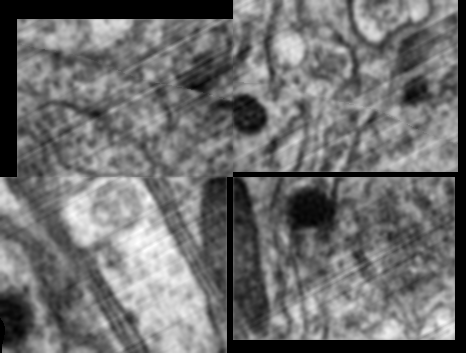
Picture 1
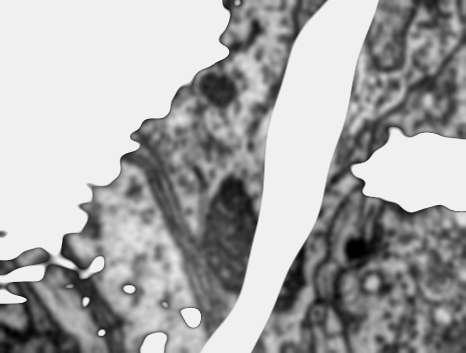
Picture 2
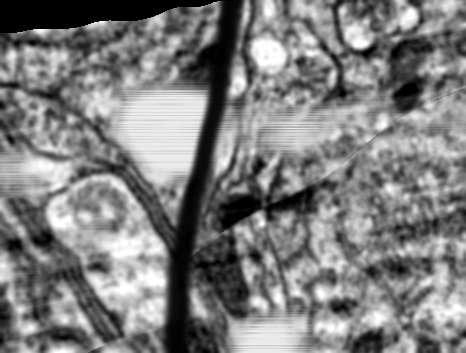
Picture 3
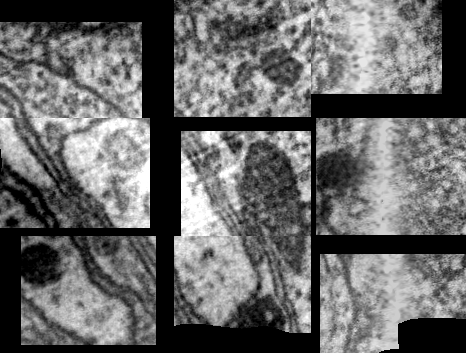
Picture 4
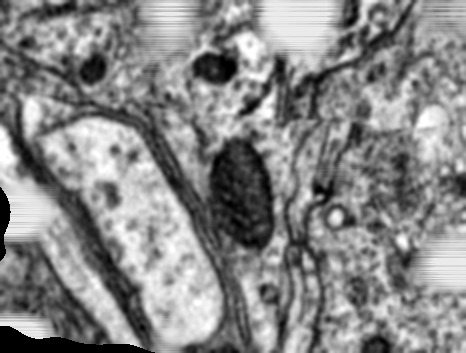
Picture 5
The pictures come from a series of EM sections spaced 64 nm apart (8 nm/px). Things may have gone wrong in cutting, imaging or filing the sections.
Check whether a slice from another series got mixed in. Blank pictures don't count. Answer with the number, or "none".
none

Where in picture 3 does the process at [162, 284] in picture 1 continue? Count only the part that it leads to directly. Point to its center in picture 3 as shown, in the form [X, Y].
[103, 222]

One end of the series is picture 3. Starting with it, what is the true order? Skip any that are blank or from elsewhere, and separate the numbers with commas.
3, 1, 4, 2, 5

